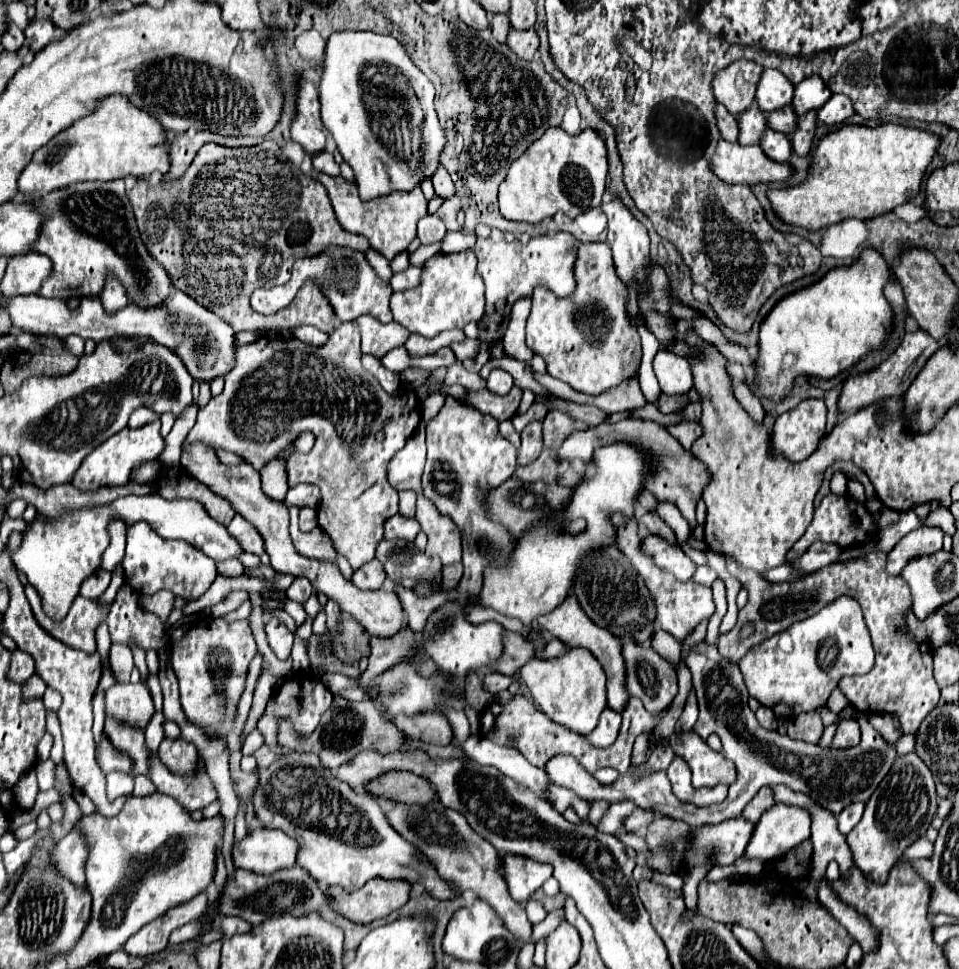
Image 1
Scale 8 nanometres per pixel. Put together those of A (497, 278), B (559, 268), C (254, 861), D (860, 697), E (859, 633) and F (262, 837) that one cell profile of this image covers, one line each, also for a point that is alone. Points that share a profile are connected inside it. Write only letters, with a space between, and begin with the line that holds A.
A B
C F
D
E

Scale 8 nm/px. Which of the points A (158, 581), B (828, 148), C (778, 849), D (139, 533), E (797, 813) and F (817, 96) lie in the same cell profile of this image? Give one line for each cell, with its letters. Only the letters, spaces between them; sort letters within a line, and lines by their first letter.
A D
B
C E
F

